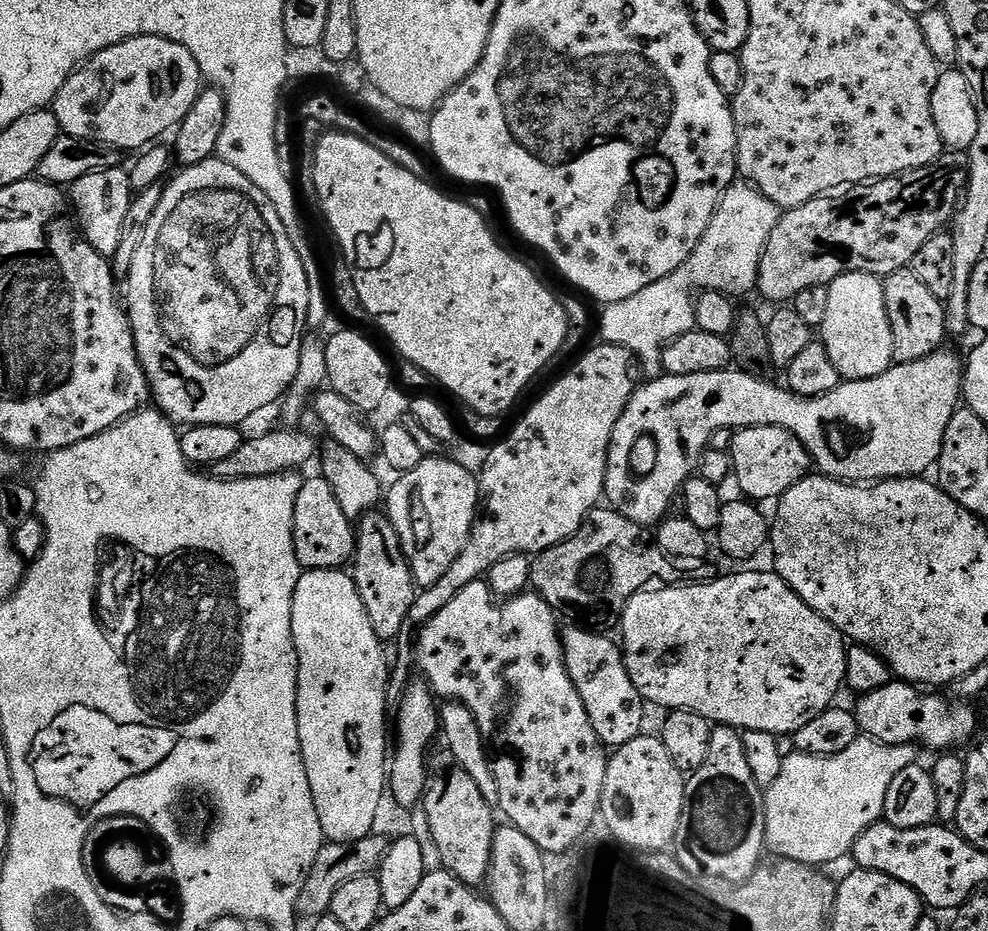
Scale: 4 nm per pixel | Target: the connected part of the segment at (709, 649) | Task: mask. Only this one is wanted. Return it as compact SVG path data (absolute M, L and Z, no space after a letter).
M775 570L768 572L736 572L733 576L717 575L709 579L708 584L687 584L679 586L653 586L645 591L634 594L624 603L624 610L620 614L618 629L618 644L622 649L624 670L628 673L630 682L642 694L642 698L649 705L657 704L663 710L683 710L686 712L697 712L704 716L713 725L725 728L735 728L741 733L762 730L775 736L792 736L806 722L814 722L818 714L822 714L827 708L833 707L836 695L840 688L845 687L846 658L848 648L845 637L826 618L822 618L798 594L780 577Z

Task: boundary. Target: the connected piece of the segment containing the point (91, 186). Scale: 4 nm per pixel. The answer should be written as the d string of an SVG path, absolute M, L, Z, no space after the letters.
M123 167L86 174L70 185L70 208L78 231L91 248L98 250L98 254L111 258L118 250L122 222L126 222L126 210L130 210L133 195L132 183Z

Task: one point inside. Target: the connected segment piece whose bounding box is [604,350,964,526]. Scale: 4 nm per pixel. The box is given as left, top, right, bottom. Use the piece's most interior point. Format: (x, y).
(890, 426)

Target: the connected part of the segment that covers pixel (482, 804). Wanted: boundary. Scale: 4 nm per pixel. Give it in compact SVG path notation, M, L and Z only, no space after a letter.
M446 750L438 752L429 759L428 784L422 797L422 809L428 819L426 832L441 865L463 884L480 886L488 879L492 843L498 827L498 821L492 817L494 808L482 798L482 790L478 790L474 778L458 766L453 756Z

